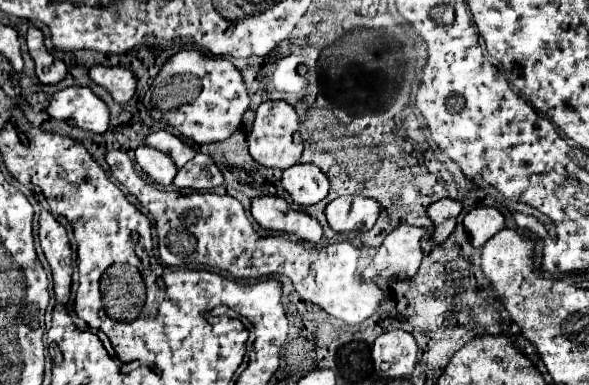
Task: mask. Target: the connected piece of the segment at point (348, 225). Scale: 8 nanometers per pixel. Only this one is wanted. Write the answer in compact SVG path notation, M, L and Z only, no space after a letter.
M360 195L338 197L324 209L332 231L368 231L378 219L380 205Z

